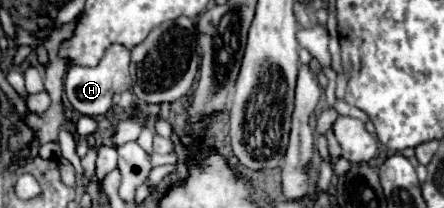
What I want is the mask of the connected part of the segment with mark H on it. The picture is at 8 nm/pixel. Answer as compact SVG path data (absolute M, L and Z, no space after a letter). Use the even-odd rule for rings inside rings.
M110 45L108 51L104 53L102 61L96 67L80 67L80 65L70 65L66 79L64 79L64 93L70 101L70 105L88 117L98 117L104 115L112 109L112 95L122 93L130 89L132 79L128 71L130 63L130 51L124 49L124 45Z

